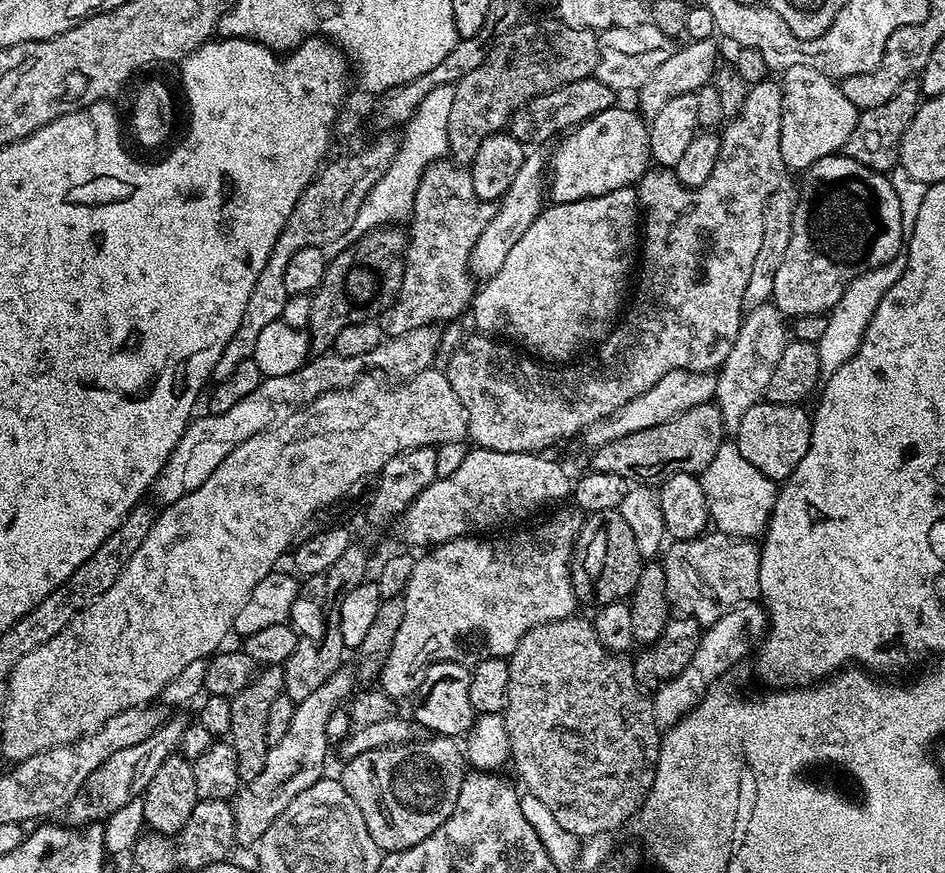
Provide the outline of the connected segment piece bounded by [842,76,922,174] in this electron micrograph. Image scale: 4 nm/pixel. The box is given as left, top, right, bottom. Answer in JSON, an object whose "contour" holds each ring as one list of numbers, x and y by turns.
{"contour":[[916,76,907,78,902,86,898,86,897,92,888,102,865,108,857,115,854,130,851,131,850,138,842,150,843,155,854,158,854,162,862,162,862,166,873,168,875,172,891,173,900,163,900,143,921,103,919,79]]}

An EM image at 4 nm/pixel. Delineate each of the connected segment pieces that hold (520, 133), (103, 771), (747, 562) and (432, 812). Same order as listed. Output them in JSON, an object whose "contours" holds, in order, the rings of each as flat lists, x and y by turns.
{"contours":[[[595,76,578,79,559,87,558,90,548,91,519,108,509,120,508,130,525,146,542,146,540,144,552,139,556,134,561,135,579,127,594,114,612,108,616,102,614,99,616,93]],[[175,716,165,720,162,727,150,734,150,738,146,738,146,742,138,742,138,746,130,746,126,750,110,754,110,758,106,758,106,762,102,762,102,766,98,766,98,770,90,774,86,790,79,792,68,804,66,820,69,825,83,826,104,822,132,799,143,797,144,791,150,786,150,778,158,774,158,766,162,766,166,758,177,755,182,732,190,723,189,717]],[[712,530,703,538,681,540,672,546,663,553,662,563,669,605,680,616,691,616,701,626,709,626,741,604,761,599,760,550,751,539]],[[433,735,414,744,366,750,343,765,344,773,339,773,338,779,362,810,366,830,381,853,418,846,422,838,430,838,450,818,466,775,466,756,456,744,451,736]]]}

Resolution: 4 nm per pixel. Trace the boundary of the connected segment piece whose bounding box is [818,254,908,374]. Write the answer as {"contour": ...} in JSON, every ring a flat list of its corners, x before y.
{"contour":[[901,254,892,260,877,263,869,267,872,268,869,272,861,271,852,279,850,286,846,286,842,298,838,298,831,312,827,313,826,330,818,345,821,373,831,374,834,370,838,370,838,366,846,366,846,362,854,358,858,346,862,346,866,326,870,324,870,318,874,318,874,310,878,310,878,302,882,302,882,294,886,294,886,290,890,290,890,286,894,286,894,282,902,278,907,261,907,255]]}

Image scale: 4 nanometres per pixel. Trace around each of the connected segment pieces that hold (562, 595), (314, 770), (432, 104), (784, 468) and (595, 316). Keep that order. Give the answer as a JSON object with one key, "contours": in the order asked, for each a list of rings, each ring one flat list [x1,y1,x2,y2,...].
{"contours":[[[579,511,560,512,557,516,549,518,545,524,532,528,529,532,516,532,505,540,488,540,492,538,481,538,479,535,463,536,457,540,451,540,445,544,437,544,431,550,423,553,414,566,414,574,410,574,410,582,404,587,402,593,406,602,406,615,402,618,402,626,398,626,398,634,394,637,394,646,390,646,390,654,384,660,378,677,379,687,387,696,399,698,399,696,411,697,422,686,422,678,426,678,426,670,432,664,438,662,458,662,459,664,474,665,486,658,508,658,518,646,518,642,534,626,561,620,573,615,577,611,578,601,572,589,572,552,576,548,576,539,580,533,582,516]],[[341,666,337,672,330,674,314,694,296,701,294,718,290,722,290,730,282,738,282,742,271,745,266,754,266,766,262,766,262,774,254,778,254,782,243,785,234,797,234,818,236,819,236,843,259,845,262,834,270,830,270,826,302,794,302,790,310,790,314,782,325,775,324,759,330,756,330,745,326,738,326,722,334,710,341,707,353,695,352,687,358,684,358,676,348,666]],[[451,84,436,88,428,95,428,98,422,102,422,106,418,106,418,110,407,124,403,125,401,135,398,140,396,149,396,157,390,166,390,170,386,174,382,174,382,178,374,186,374,190,370,190,368,200,362,206,362,210,358,210,358,218,354,218,354,226,351,230,353,237,359,238,367,235,376,228,383,228,396,222,400,215,411,213,412,203,414,202,414,194,418,190,418,182,422,178,425,170,436,160,445,159,448,156,448,135,446,134,446,126,450,122,450,105,454,102,454,87]],[[761,402,750,406,750,410,742,417,742,426,734,433,735,444,751,465,756,466,762,474,775,482,783,482,789,474,802,462,812,437,812,418,807,407,798,404,770,404]],[[629,186,619,188,610,194,602,194,594,198,582,198,578,202,570,202,569,204,553,204,549,203,544,211,538,214,538,218,534,218,534,226,530,226,530,230,526,230,526,234,522,234,522,239,514,245,514,250,510,250,510,255,506,258,506,262,502,262,502,270,498,270,498,274,487,277,483,281,484,289,475,293,474,299,470,305,470,317,477,324,481,333,487,334,493,338,504,338,504,335,513,336,516,340,521,340,525,344,523,347,527,349,533,357,539,358,544,362,568,362,573,359,575,352,580,352,584,348,584,344,595,345,604,339,609,332,612,331,617,323,618,317,622,312,622,305,625,303,626,296,623,296,624,287,628,284,628,275,634,272,634,256,632,260,632,247,638,244,638,229,642,224,642,209,638,199,638,192,635,187]]]}

